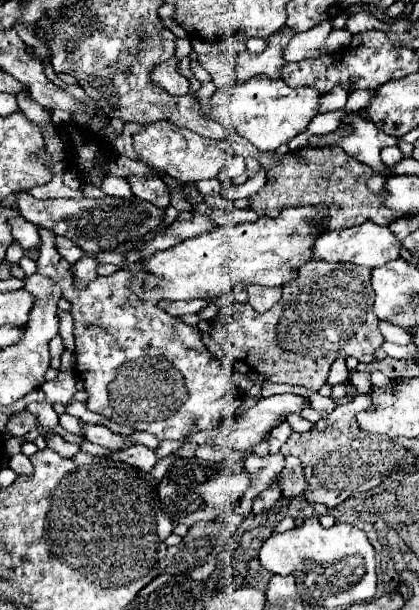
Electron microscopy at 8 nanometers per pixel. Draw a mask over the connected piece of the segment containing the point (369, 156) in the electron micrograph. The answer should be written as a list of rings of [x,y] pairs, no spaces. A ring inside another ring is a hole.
[[[346,116],[342,122],[354,124],[354,132],[346,140],[342,140],[340,146],[362,164],[368,164],[370,168],[382,172],[384,176],[392,176],[388,172],[388,166],[380,158],[380,150],[386,146],[386,138],[394,136],[386,136],[372,121],[360,116]]]

